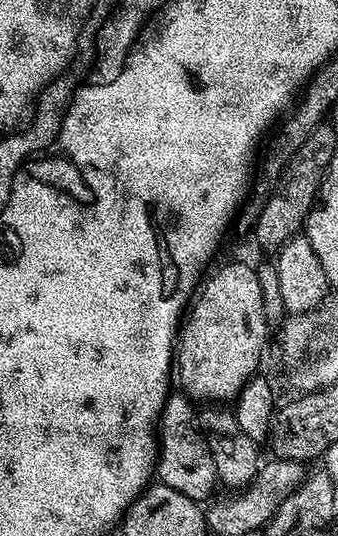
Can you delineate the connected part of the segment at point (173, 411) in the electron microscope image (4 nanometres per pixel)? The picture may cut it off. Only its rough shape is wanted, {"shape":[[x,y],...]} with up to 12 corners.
{"shape":[[195,401],[162,407],[156,476],[206,502],[219,483]]}

